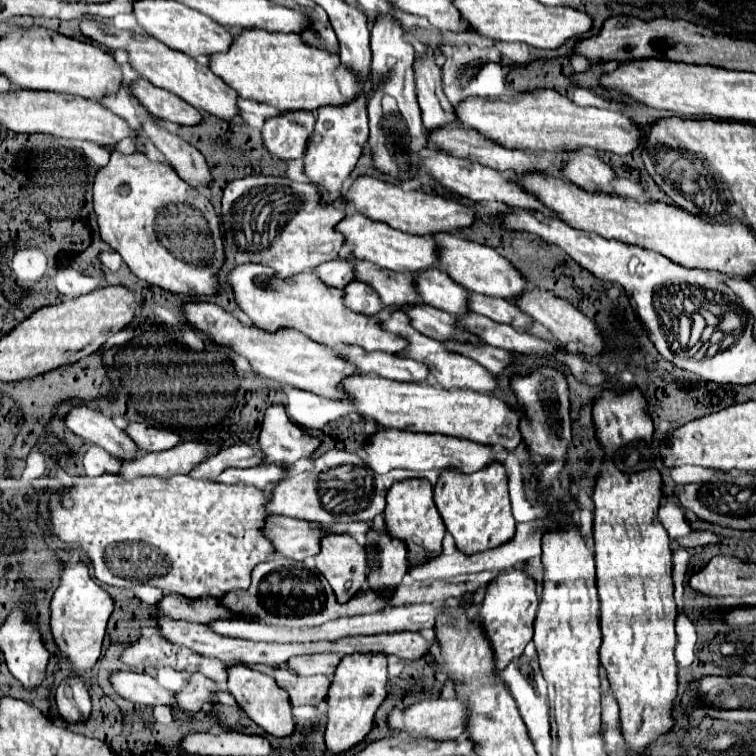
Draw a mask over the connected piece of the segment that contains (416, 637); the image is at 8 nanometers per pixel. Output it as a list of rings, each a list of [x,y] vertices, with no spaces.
[[[394,632],[376,636],[354,636],[344,638],[344,654],[354,652],[384,652],[396,654],[404,660],[416,660],[430,650],[430,642],[420,632]]]

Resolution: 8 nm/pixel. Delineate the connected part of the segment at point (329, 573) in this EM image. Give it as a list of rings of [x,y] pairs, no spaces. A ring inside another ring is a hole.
[[[326,534],[320,540],[316,568],[328,578],[336,598],[346,602],[350,596],[366,588],[366,552],[348,534]]]

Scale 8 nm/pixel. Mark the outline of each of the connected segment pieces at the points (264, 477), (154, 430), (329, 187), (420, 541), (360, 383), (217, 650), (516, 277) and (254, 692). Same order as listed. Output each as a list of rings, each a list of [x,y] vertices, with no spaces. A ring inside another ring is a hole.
[[[260,464],[254,468],[228,468],[216,480],[222,484],[244,484],[264,490],[270,484],[280,482],[286,476],[284,464]]]
[[[148,422],[128,424],[126,434],[144,452],[162,452],[180,442],[180,438],[176,438],[176,434],[172,434],[172,430],[164,430],[162,426],[152,426]]]
[[[362,92],[356,94],[348,104],[342,106],[320,106],[314,126],[314,134],[308,138],[304,154],[304,170],[308,180],[320,190],[324,204],[340,204],[342,182],[354,170],[364,144],[368,142],[368,112],[366,98]]]
[[[426,478],[396,482],[386,494],[386,528],[394,538],[406,542],[410,552],[410,566],[422,564],[426,554],[436,554],[442,550],[442,538],[446,534],[444,522],[432,500],[432,484]]]
[[[352,374],[342,380],[346,404],[360,416],[374,420],[384,428],[400,428],[410,432],[430,432],[454,438],[466,438],[478,444],[502,446],[512,452],[520,442],[518,412],[502,400],[474,390],[446,390],[430,382],[396,382],[386,378],[372,378],[366,374]]]
[[[166,616],[156,618],[156,628],[160,636],[176,646],[190,648],[198,652],[204,658],[216,658],[222,662],[246,662],[246,664],[284,664],[292,656],[300,654],[318,654],[318,652],[338,652],[336,642],[310,642],[310,644],[266,644],[266,642],[250,642],[250,640],[240,640],[240,638],[224,638],[218,634],[212,634],[212,630],[204,628],[202,624],[190,624],[184,620],[172,620]]]
[[[430,234],[430,236],[436,242],[436,258],[440,264],[438,268],[444,270],[452,280],[460,282],[460,286],[464,286],[466,290],[480,292],[486,296],[506,298],[506,300],[514,300],[526,290],[526,282],[522,274],[506,258],[502,258],[494,248],[472,242],[472,240],[464,240],[456,234]]]
[[[232,664],[228,666],[228,692],[236,698],[238,706],[258,724],[262,726],[270,736],[276,738],[284,738],[290,736],[294,732],[294,718],[290,714],[290,702],[288,702],[288,694],[284,694],[284,690],[280,690],[280,686],[276,684],[276,680],[264,672],[252,670],[248,666],[238,666]]]

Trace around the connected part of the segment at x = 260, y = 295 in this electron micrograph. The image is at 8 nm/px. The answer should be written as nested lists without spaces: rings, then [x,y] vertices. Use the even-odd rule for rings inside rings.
[[[240,264],[230,270],[228,284],[234,294],[236,306],[252,318],[252,322],[266,330],[276,330],[280,326],[300,330],[302,334],[310,336],[318,344],[326,344],[330,348],[340,344],[356,344],[364,350],[382,350],[382,352],[402,352],[406,342],[390,332],[380,330],[376,318],[368,318],[364,314],[356,314],[352,310],[344,310],[340,302],[342,290],[324,286],[312,272],[296,274],[292,278],[280,280],[276,276],[268,276],[268,284],[262,286],[258,282],[262,266],[252,272],[252,264]]]

